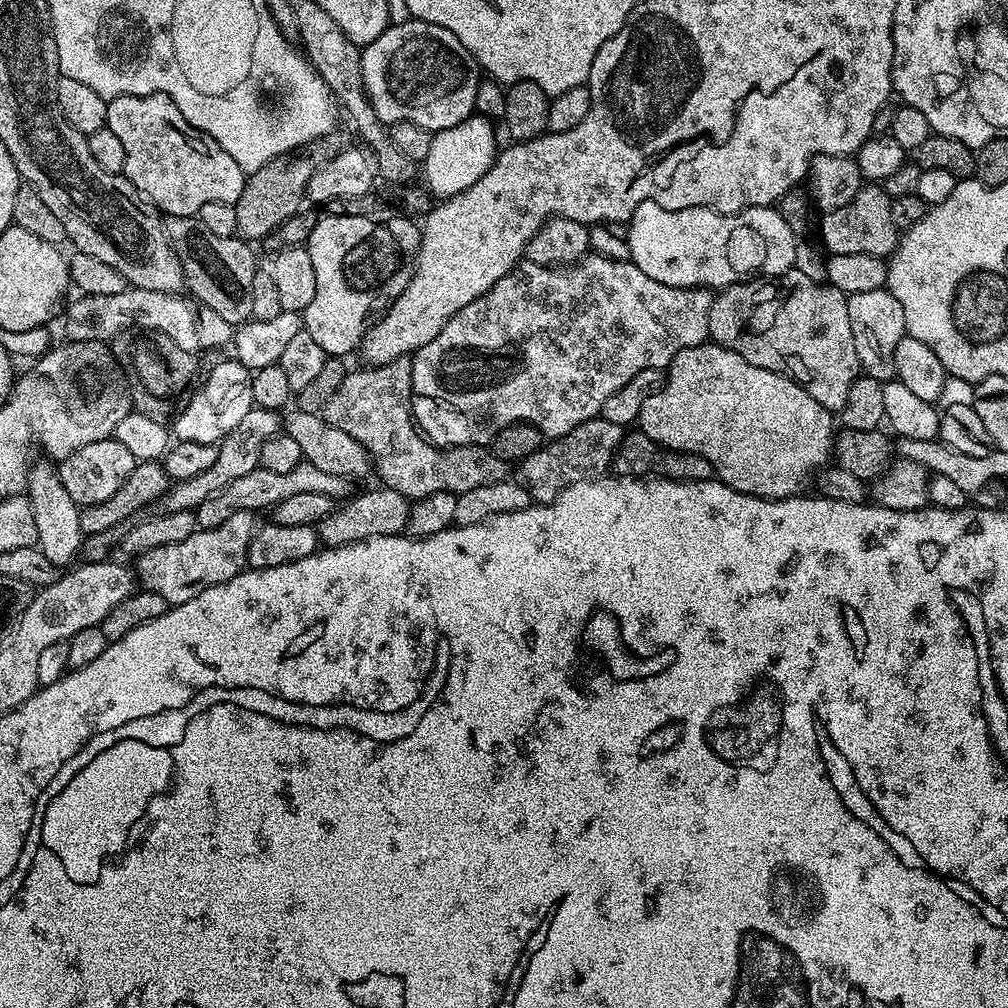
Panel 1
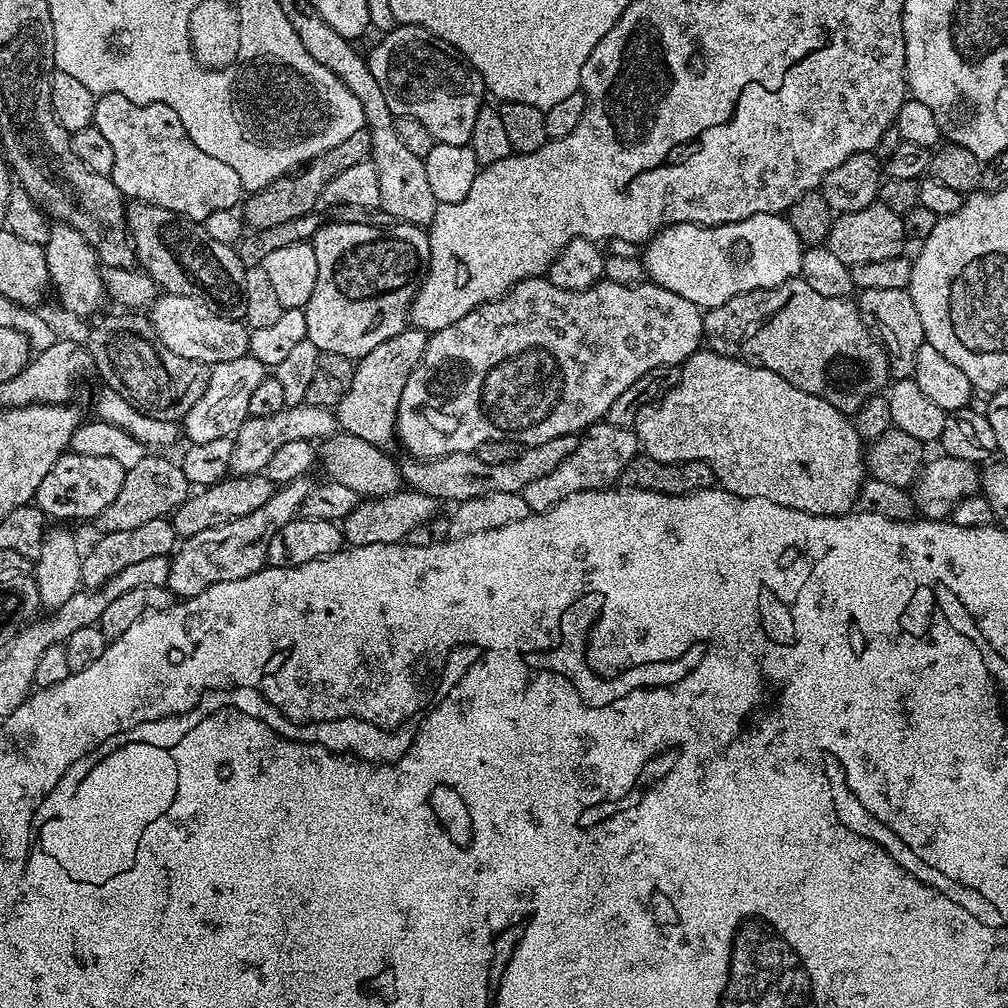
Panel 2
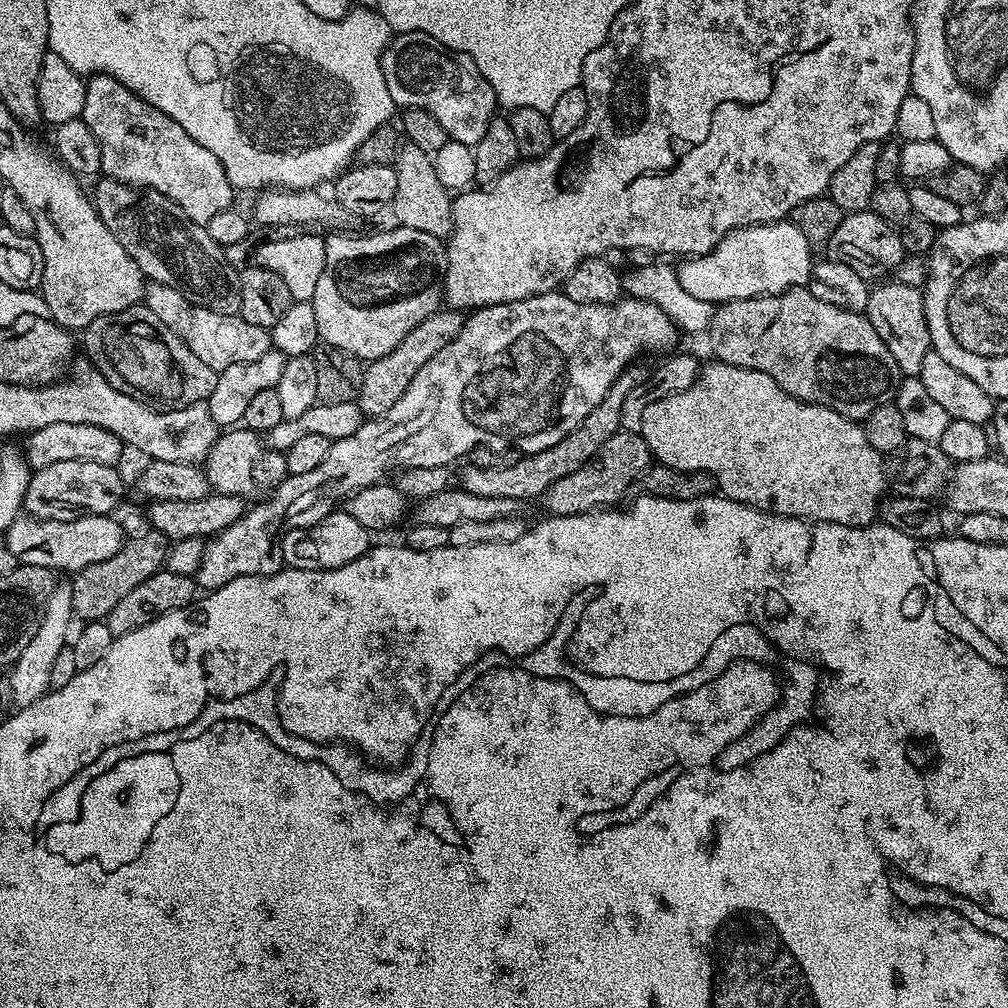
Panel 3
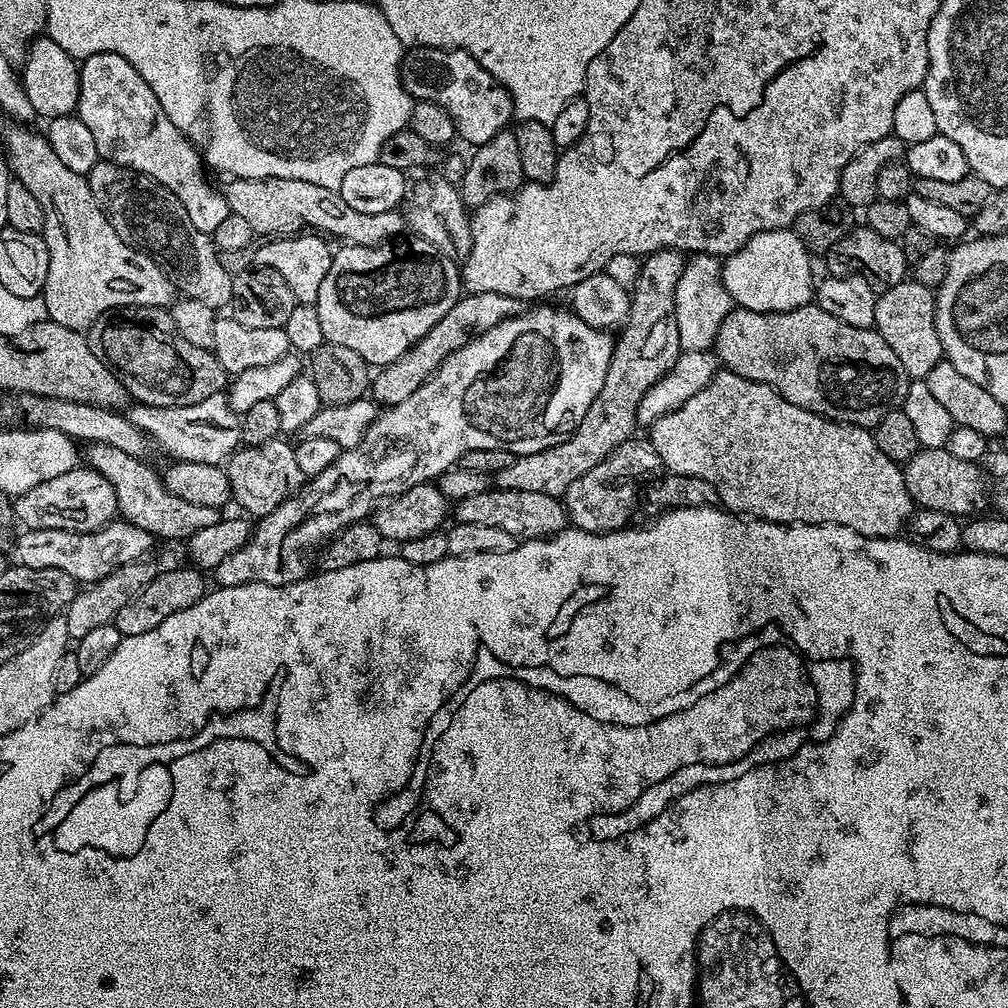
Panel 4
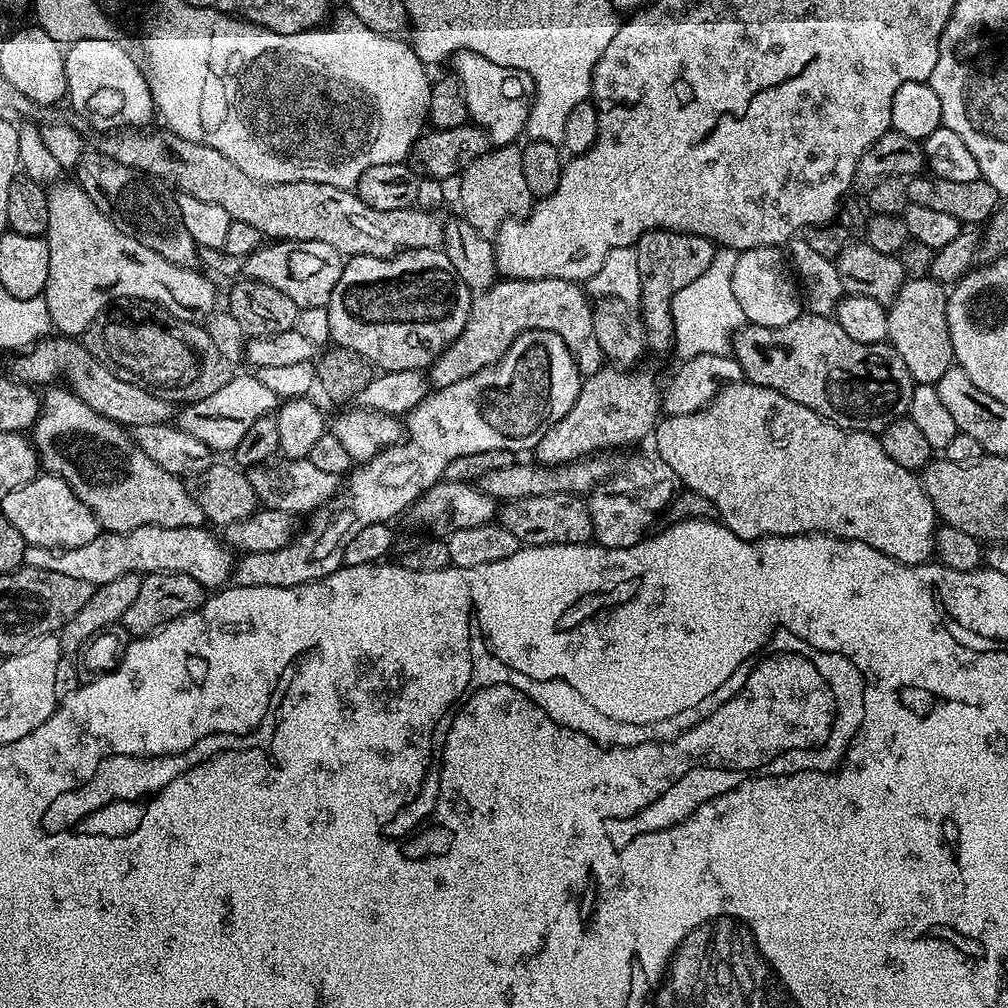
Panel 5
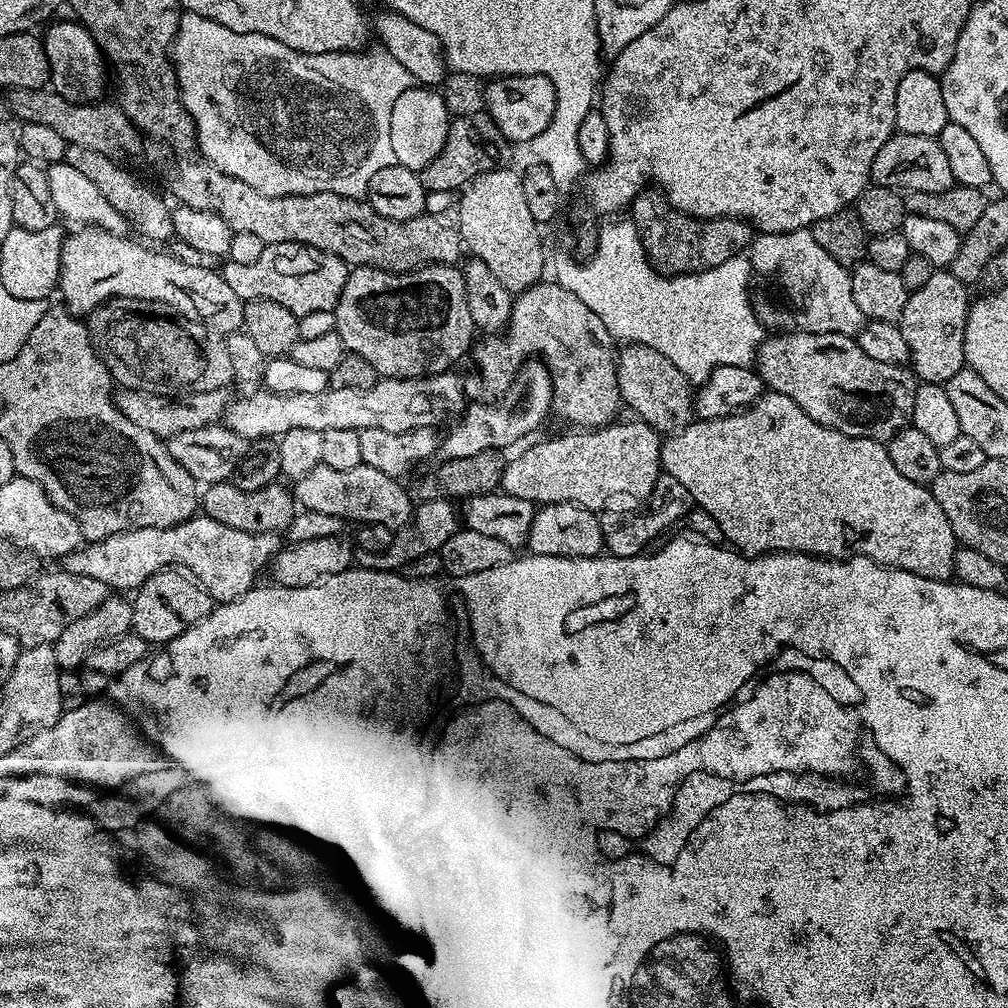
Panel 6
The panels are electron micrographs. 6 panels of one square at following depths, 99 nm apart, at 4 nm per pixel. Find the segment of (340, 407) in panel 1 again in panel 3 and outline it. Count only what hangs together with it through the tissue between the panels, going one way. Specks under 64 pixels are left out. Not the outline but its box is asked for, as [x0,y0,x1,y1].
[358,308,588,502]

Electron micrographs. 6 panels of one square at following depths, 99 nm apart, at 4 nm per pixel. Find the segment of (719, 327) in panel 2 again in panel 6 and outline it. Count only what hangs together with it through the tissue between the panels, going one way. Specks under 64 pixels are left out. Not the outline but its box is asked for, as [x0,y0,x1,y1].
[754,330,918,442]

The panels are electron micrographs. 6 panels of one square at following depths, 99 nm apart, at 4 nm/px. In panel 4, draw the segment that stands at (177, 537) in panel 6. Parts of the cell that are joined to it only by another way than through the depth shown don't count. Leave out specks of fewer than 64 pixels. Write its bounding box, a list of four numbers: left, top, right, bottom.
[15,518,154,585]

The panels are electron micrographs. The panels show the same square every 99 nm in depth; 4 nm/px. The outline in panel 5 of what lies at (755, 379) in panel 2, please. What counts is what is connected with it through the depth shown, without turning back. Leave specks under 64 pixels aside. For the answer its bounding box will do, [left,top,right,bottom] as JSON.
[654,382,938,564]

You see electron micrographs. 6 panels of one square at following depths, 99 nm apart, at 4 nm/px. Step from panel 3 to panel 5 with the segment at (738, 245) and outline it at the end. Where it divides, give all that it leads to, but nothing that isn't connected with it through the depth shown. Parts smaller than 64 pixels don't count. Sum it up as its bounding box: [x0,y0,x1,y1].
[731,245,804,328]

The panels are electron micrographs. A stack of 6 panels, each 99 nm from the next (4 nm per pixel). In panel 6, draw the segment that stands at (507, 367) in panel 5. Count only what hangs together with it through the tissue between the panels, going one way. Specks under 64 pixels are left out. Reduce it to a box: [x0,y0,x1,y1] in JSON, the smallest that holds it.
[443,358,552,460]

